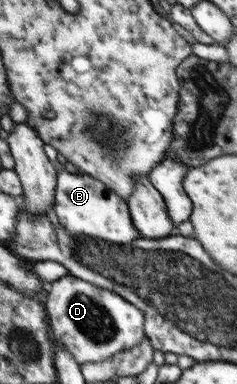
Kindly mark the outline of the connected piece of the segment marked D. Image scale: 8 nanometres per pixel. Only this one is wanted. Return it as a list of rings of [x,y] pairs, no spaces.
[[[67,275],[48,285],[43,305],[51,320],[54,339],[79,364],[112,359],[116,353],[136,346],[146,337],[143,313],[113,291]]]

